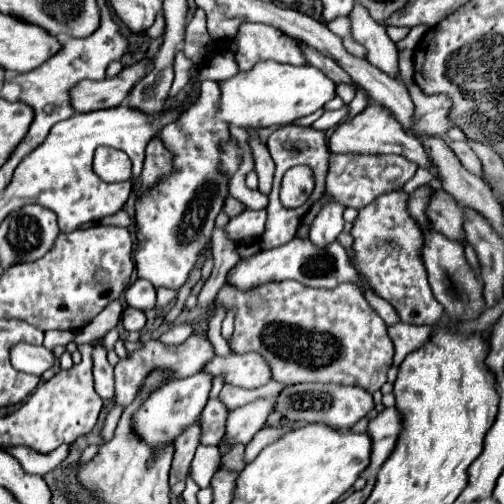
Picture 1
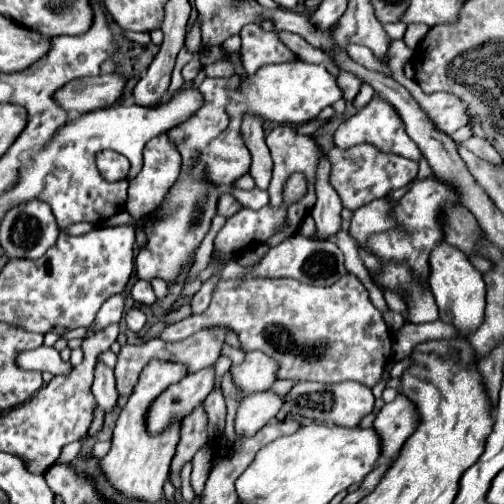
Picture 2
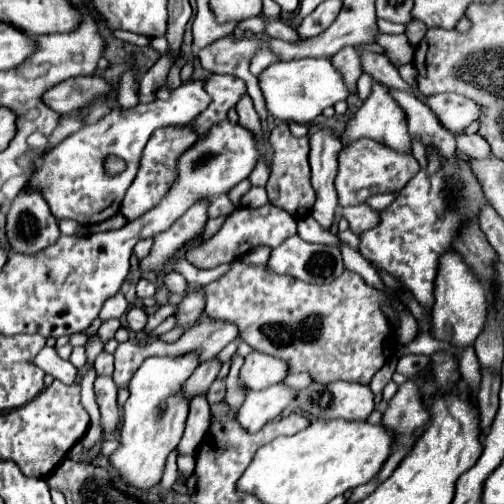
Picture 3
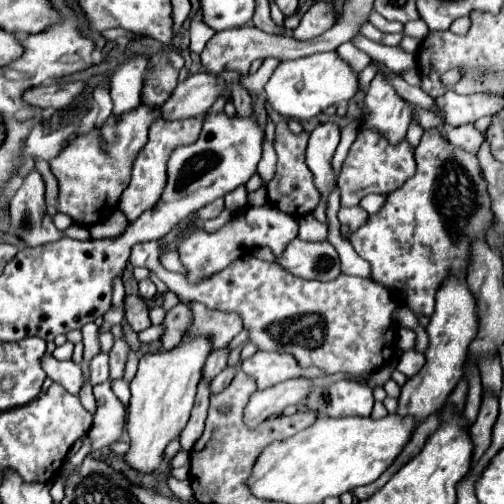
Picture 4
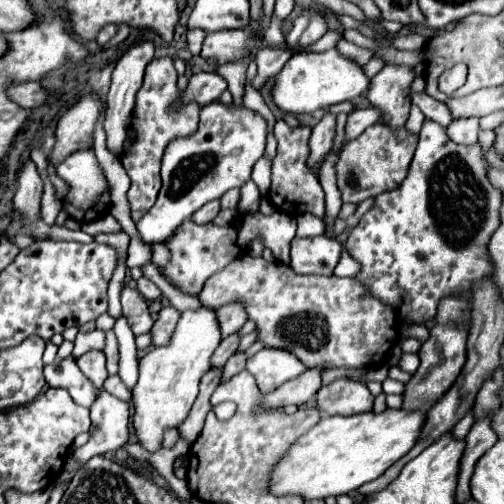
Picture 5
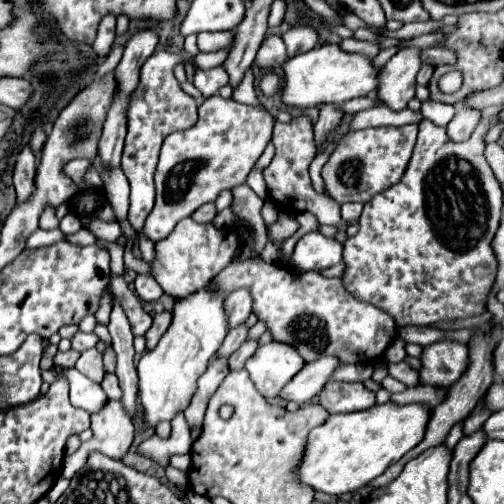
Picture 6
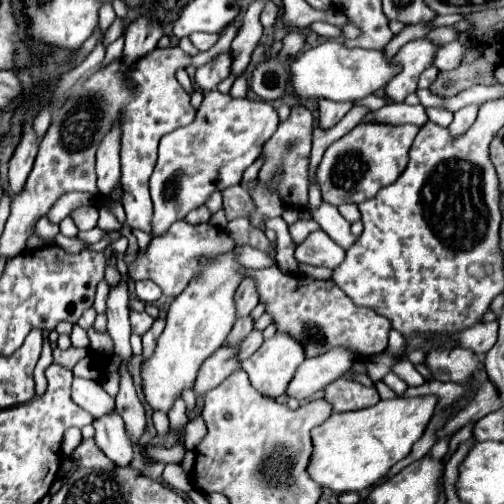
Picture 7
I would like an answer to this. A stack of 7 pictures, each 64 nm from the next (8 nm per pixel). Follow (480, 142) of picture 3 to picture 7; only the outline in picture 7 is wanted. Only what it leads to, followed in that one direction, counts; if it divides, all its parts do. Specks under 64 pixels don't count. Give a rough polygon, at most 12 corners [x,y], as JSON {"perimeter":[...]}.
{"perimeter":[[478,106],[460,108],[448,126],[454,136],[464,134],[478,114]]}

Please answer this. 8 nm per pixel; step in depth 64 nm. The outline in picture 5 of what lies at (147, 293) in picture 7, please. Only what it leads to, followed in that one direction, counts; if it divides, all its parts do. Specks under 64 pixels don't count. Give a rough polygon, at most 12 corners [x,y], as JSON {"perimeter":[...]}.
{"perimeter":[[144,276],[138,280],[138,292],[146,300],[158,300],[162,294],[154,282]]}

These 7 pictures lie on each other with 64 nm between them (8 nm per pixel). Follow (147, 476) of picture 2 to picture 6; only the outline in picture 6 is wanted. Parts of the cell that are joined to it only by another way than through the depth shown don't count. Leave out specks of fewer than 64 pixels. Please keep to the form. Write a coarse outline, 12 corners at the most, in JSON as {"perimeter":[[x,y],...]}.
{"perimeter":[[226,292],[178,298],[138,362],[154,428],[186,410],[228,334]]}

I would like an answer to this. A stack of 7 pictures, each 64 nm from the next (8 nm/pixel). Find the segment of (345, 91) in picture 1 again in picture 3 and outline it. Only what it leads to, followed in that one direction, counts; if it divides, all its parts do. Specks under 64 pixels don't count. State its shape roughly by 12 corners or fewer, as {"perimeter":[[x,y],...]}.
{"perimeter":[[344,46],[332,56],[344,74],[350,92],[356,92],[356,80],[362,74],[358,50]]}

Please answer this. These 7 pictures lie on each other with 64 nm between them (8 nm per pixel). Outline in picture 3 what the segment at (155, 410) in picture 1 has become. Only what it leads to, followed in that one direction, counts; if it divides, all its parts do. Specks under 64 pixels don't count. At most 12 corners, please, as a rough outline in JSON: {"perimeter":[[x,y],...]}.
{"perimeter":[[218,358],[202,362],[184,384],[188,396],[206,392],[218,376]]}

